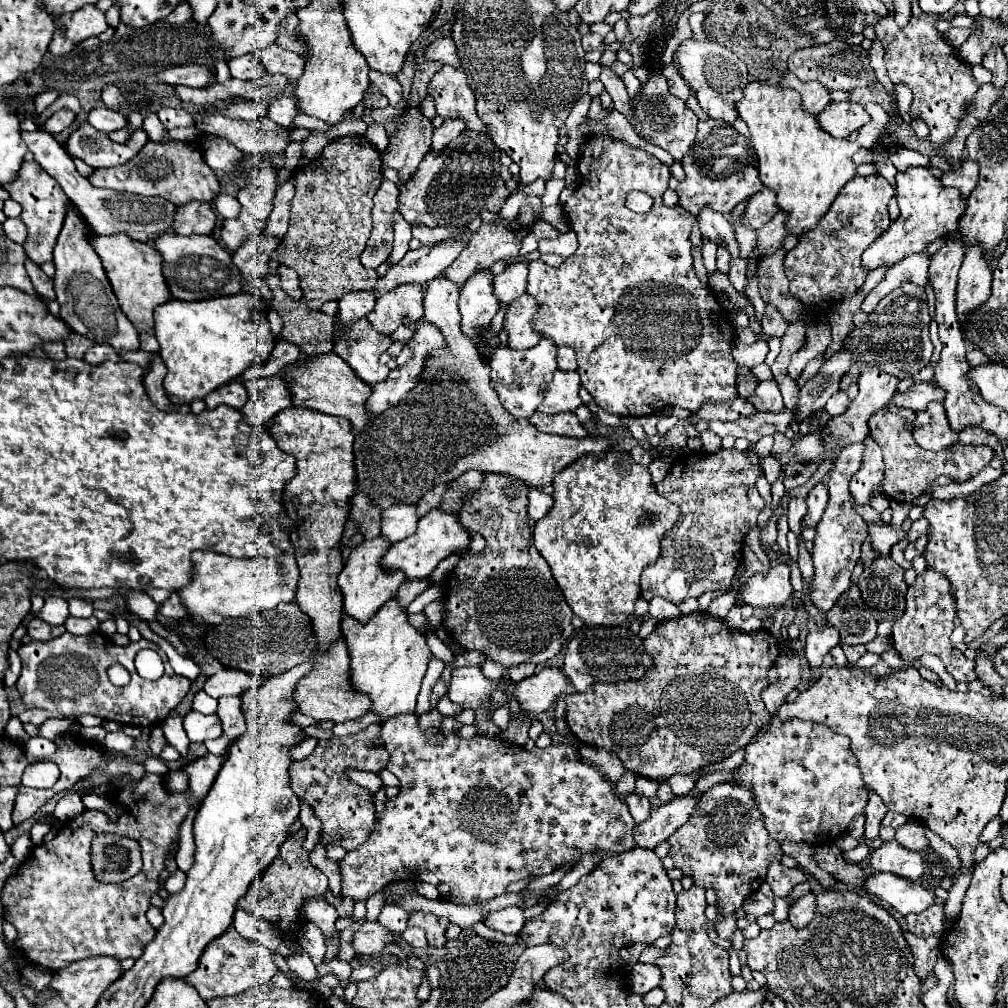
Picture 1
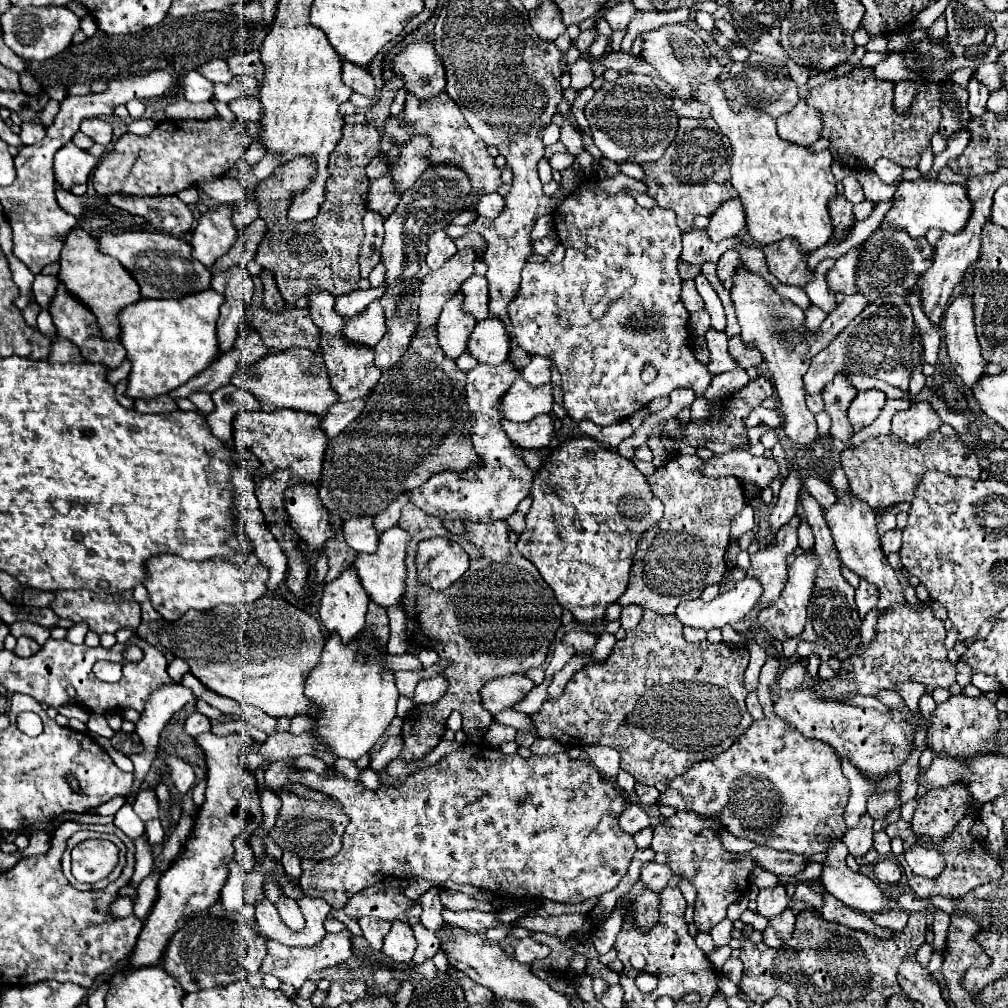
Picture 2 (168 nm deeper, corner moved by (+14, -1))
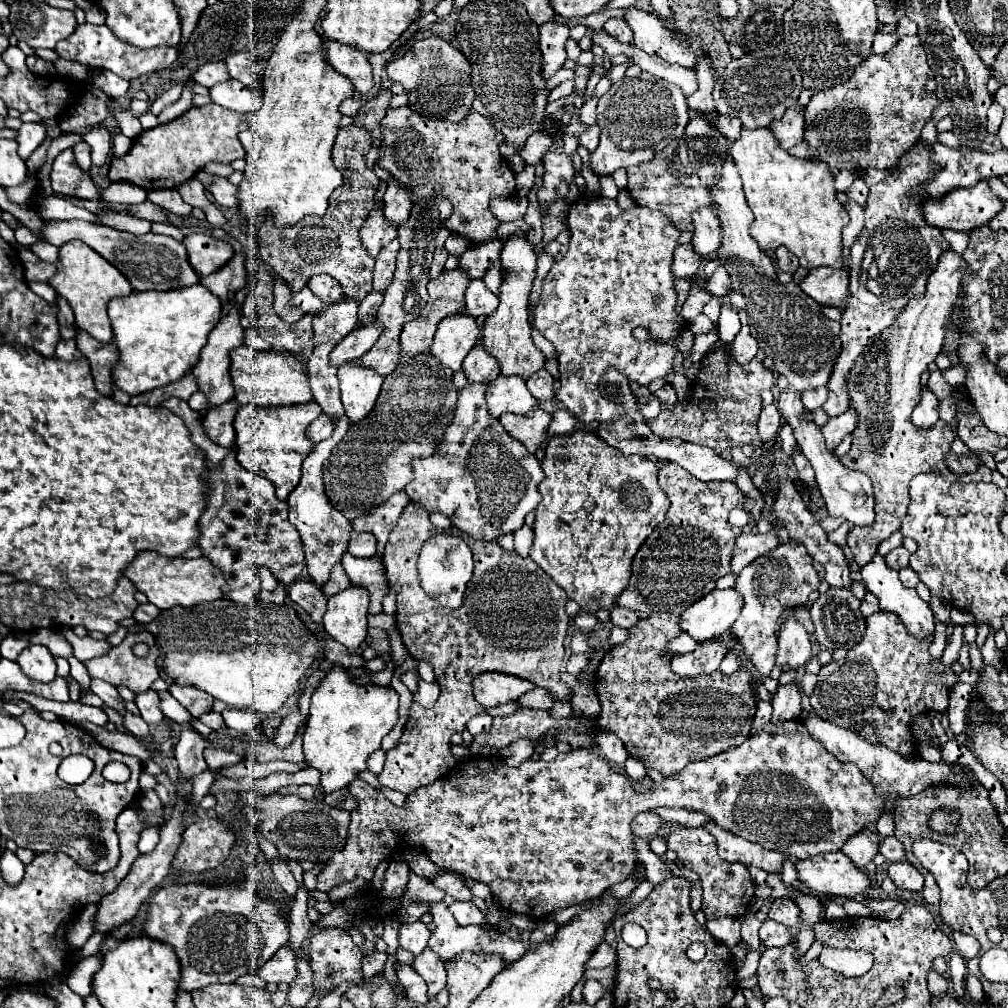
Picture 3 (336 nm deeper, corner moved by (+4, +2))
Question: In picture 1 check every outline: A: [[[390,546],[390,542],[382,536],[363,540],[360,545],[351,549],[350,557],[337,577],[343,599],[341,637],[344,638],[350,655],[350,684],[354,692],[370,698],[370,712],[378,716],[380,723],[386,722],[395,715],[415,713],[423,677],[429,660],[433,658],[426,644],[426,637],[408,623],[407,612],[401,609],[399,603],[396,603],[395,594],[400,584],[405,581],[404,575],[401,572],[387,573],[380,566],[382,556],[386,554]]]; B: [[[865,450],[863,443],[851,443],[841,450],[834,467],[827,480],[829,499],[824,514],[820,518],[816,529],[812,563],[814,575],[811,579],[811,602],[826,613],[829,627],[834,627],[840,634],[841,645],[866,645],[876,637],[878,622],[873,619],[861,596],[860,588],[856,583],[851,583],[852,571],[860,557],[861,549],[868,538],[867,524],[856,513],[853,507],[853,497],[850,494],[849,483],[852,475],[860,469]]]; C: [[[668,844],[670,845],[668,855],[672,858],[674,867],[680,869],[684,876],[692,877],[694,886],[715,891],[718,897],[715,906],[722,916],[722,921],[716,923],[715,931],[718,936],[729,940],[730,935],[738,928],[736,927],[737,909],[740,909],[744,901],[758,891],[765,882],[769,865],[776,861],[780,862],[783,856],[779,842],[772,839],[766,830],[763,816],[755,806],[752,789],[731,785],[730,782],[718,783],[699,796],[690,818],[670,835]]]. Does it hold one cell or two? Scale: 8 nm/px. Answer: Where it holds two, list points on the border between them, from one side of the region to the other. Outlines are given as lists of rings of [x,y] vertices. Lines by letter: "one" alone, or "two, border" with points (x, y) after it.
A: two, border (394, 598), (390, 598), (364, 623), (348, 614), (343, 614)
B: two, border (851, 583), (838, 598), (826, 611)
C: one

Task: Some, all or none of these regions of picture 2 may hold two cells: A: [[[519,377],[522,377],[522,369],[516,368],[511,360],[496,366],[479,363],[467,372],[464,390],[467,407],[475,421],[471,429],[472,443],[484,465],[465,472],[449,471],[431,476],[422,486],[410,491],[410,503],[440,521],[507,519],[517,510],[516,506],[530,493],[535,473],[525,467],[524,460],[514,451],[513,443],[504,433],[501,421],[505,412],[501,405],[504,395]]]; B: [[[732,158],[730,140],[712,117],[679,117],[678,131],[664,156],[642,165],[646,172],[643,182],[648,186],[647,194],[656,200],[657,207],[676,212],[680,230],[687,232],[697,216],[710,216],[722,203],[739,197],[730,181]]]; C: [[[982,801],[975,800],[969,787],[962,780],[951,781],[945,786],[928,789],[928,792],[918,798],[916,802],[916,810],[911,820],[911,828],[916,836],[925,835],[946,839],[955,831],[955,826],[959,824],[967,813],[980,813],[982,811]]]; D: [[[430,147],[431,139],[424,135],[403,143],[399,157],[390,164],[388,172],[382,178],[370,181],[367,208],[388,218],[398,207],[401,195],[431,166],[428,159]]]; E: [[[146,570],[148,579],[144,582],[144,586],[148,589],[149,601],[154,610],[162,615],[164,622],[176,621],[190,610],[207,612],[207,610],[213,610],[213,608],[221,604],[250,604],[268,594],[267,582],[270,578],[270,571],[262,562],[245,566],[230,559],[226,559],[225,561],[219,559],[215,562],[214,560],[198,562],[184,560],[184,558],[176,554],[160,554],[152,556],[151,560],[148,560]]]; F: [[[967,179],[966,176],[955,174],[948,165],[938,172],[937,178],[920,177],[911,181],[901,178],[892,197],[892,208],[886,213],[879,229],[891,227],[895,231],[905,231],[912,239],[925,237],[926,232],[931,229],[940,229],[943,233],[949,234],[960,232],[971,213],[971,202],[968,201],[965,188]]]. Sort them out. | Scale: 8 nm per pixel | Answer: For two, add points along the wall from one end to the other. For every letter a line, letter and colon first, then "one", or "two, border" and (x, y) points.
A: one
B: one
C: one
D: two, border (390, 166), (393, 184), (400, 195)
E: one
F: two, border (936, 178), (945, 182), (959, 182), (964, 185)

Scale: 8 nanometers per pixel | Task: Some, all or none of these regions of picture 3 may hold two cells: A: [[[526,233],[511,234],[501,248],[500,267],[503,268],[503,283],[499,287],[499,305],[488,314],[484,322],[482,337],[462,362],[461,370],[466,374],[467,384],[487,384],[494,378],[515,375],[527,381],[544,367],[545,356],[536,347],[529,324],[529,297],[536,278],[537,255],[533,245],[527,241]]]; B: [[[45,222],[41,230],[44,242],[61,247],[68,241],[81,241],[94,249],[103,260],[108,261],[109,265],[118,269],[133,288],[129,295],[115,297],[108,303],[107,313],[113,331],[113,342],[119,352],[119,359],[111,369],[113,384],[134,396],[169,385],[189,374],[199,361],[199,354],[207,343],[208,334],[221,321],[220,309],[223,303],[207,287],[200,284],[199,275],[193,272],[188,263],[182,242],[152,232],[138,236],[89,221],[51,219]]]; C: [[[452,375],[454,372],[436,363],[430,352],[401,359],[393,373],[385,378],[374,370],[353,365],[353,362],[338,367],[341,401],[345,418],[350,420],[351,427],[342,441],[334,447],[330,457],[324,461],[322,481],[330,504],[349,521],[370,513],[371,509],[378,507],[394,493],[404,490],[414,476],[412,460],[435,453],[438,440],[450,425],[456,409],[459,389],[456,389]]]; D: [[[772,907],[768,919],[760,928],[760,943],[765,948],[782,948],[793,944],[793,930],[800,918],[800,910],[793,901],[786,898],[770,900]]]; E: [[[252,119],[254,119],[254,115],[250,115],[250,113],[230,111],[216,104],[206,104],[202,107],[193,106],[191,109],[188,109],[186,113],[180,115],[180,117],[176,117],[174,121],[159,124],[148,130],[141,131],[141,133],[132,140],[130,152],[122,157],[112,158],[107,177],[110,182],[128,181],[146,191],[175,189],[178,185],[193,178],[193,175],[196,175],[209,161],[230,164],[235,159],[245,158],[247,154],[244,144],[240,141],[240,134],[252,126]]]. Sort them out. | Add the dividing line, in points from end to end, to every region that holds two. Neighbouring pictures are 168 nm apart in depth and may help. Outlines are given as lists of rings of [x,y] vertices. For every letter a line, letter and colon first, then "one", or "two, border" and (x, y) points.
A: two, border (480, 342), (483, 348), (497, 361), (498, 370), (501, 373)
B: two, border (199, 282), (169, 290), (133, 290)
C: two, border (384, 378), (374, 405), (365, 417), (351, 424)
D: two, border (768, 918), (781, 924), (793, 929)
E: one

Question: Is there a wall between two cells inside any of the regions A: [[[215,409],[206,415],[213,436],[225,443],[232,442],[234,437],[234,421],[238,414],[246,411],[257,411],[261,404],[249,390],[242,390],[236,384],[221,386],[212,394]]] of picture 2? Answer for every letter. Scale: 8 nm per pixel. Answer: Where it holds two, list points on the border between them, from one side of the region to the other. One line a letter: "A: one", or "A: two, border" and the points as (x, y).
A: one

